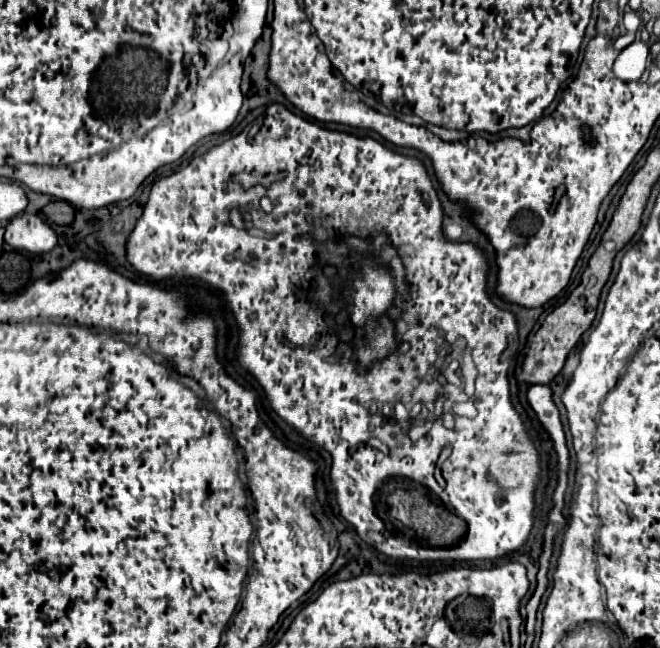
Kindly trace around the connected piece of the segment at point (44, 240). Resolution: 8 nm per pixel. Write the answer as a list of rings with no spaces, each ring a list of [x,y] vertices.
[[[22,213],[6,225],[4,241],[14,249],[24,249],[28,253],[48,253],[56,245],[54,229],[38,215]]]

